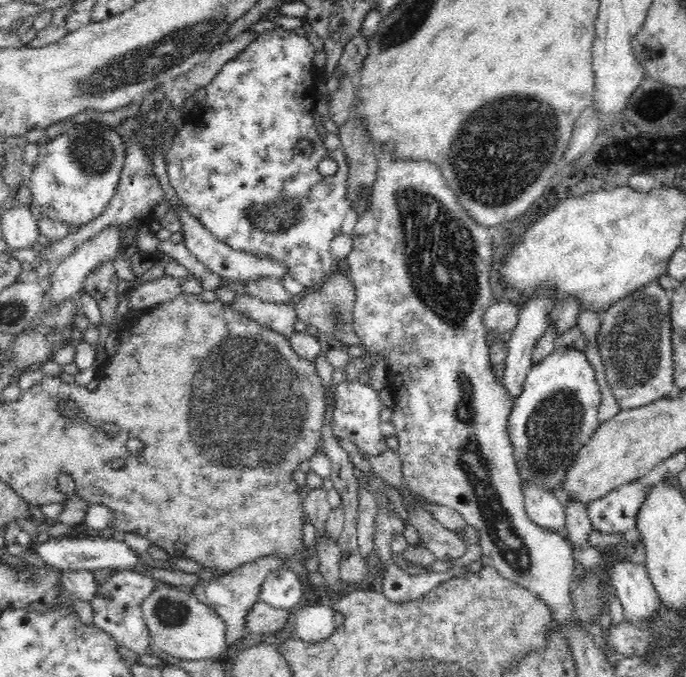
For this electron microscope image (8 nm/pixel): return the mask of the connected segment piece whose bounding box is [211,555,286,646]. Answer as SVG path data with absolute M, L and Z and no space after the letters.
M276 555L263 556L216 578L218 583L232 590L230 606L211 606L226 625L227 646L242 638L246 615L259 601L262 583L269 572L284 567L284 562L286 559Z

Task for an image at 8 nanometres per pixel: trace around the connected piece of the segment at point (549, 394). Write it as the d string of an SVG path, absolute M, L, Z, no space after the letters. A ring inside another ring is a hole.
M558 337L554 352L528 371L508 420L508 437L522 484L538 484L552 493L562 489L562 480L574 457L600 426L600 396L600 386L585 352L565 346Z

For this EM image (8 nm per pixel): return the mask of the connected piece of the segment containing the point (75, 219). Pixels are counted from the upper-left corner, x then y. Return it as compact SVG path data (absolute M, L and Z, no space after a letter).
M90 121L68 128L60 136L40 145L32 175L26 183L33 202L41 207L43 217L62 222L72 229L89 224L91 220L98 219L106 211L110 200L114 197L126 153L127 147L124 145L122 136L116 133L112 126Z

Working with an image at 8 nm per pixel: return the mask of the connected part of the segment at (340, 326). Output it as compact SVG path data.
M334 269L322 284L313 289L307 289L296 298L297 320L302 320L306 325L315 326L319 333L328 333L328 335L336 337L347 347L363 347L353 325L355 296L355 285L346 276Z

